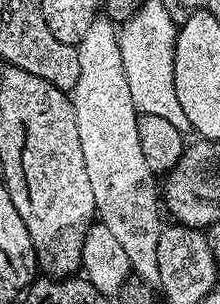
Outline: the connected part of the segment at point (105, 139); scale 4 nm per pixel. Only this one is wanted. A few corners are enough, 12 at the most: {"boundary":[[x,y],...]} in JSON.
{"boundary":[[118,27],[76,47],[71,97],[97,218],[160,287],[163,202]]}

